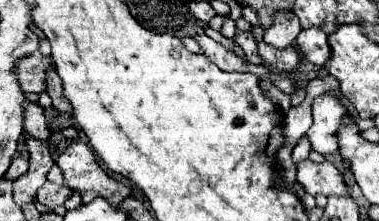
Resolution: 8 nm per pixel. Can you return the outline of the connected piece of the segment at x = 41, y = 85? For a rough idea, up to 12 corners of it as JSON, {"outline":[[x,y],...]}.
{"outline":[[40,51],[16,67],[24,93],[46,91],[52,57]]}

